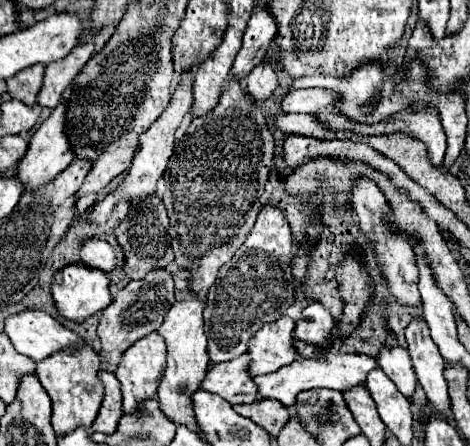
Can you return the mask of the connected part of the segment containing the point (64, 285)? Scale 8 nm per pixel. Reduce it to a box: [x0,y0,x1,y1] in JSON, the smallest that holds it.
[51,263,111,323]

